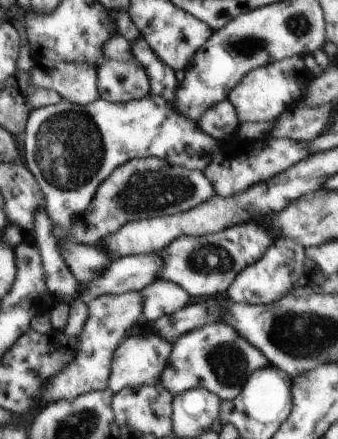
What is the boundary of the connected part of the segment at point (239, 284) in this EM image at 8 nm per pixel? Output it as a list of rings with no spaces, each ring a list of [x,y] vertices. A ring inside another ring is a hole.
[[[279,237],[276,242],[267,250],[267,253],[253,265],[245,268],[232,287],[227,290],[226,298],[240,304],[270,304],[283,299],[292,291],[293,287],[303,281],[303,275],[297,275],[305,267],[306,247],[297,240]]]

